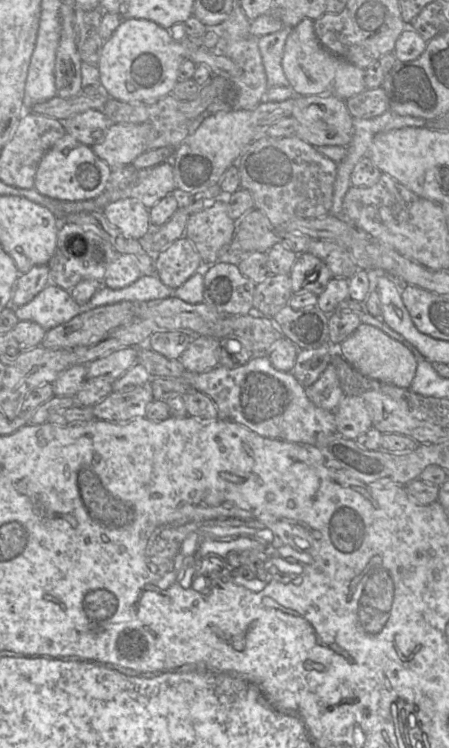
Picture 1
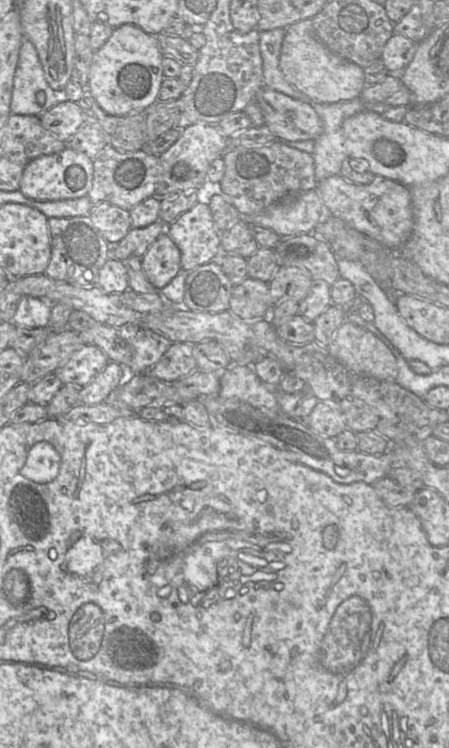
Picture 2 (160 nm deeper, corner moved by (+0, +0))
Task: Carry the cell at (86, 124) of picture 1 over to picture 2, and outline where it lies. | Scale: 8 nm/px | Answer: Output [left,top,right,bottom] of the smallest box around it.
[40,100,85,142]

